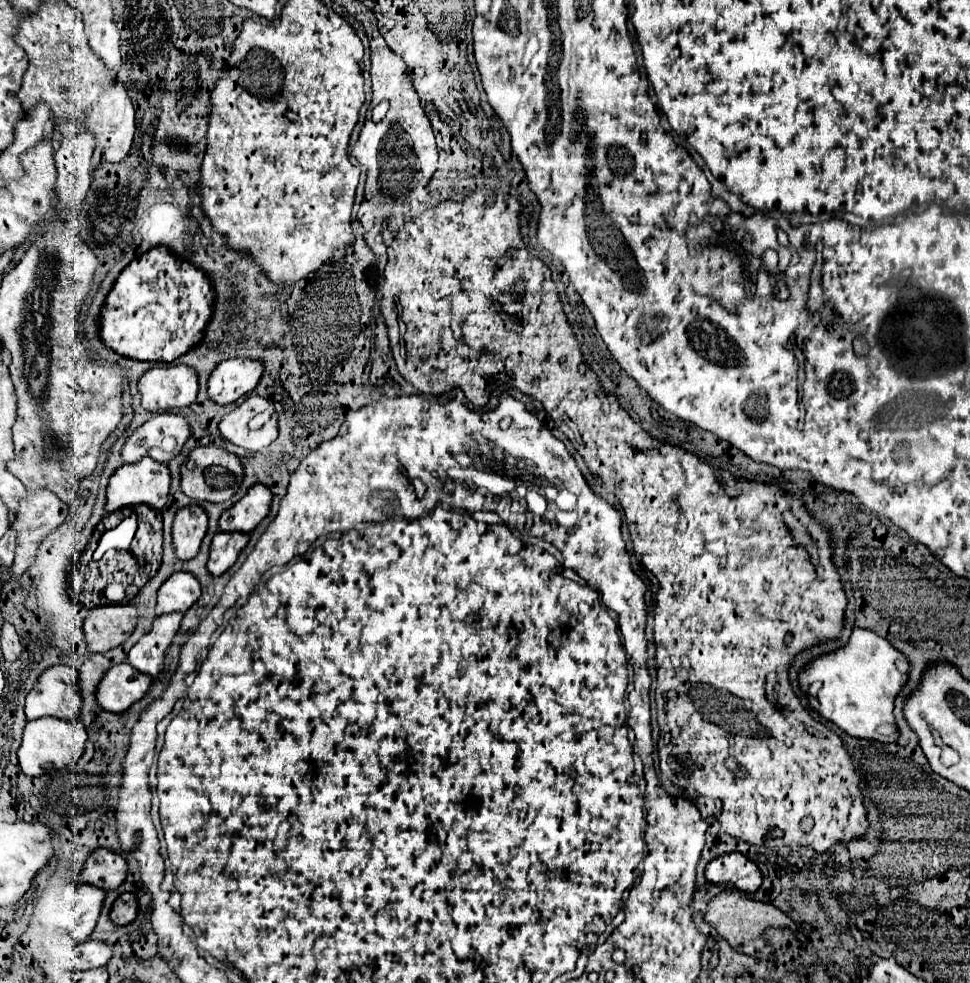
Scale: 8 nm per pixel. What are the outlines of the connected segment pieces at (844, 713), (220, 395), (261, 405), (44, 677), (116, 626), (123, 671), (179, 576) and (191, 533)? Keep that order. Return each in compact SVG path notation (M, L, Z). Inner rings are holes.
M855 627L845 647L819 655L805 665L805 669L799 673L799 685L805 691L807 681L823 683L815 709L821 717L833 721L847 735L891 743L899 737L893 717L893 699L907 681L907 673L909 663L903 653L899 653L877 633Z
M229 359L221 361L207 379L209 399L227 405L249 393L261 379L263 365L251 359Z
M261 397L245 399L231 413L223 415L219 423L219 433L225 441L231 441L233 445L243 447L247 451L259 451L267 447L277 437L277 415L273 411L273 405ZM265 411L269 411L271 417L259 429L251 429L249 421Z
M53 665L41 673L25 699L27 719L57 717L75 721L81 711L77 671L71 665Z
M97 605L83 621L83 635L89 651L109 651L121 645L135 629L137 609L127 605Z
M119 663L101 677L95 699L101 709L121 713L147 693L151 681L149 675L135 671L129 663Z
M187 571L173 573L159 587L155 613L157 615L175 613L175 611L185 613L199 597L201 597L201 587L199 587L199 581L191 573L187 573Z
M199 505L177 509L173 519L173 543L179 559L193 559L207 531L207 513Z

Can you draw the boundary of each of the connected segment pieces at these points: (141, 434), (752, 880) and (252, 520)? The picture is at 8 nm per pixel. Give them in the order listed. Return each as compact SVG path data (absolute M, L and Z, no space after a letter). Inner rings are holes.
M159 413L147 419L121 449L123 463L151 457L159 463L169 463L189 439L189 423L179 413Z
M737 851L713 859L705 869L705 877L711 883L733 885L741 891L757 891L761 885L759 867L749 857Z
M257 483L219 517L219 529L251 533L259 525L259 521L269 513L269 505L271 491L265 485Z

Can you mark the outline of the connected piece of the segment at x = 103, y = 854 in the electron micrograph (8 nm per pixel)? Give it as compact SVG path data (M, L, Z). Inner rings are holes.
M95 849L89 853L85 861L79 881L109 891L117 889L125 881L125 875L127 875L127 863L123 857L107 849Z

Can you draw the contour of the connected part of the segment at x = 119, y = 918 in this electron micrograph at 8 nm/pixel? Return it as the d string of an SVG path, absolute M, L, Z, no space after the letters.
M121 893L113 907L111 907L111 913L109 913L109 919L117 925L127 925L135 919L137 915L137 899L133 893Z

